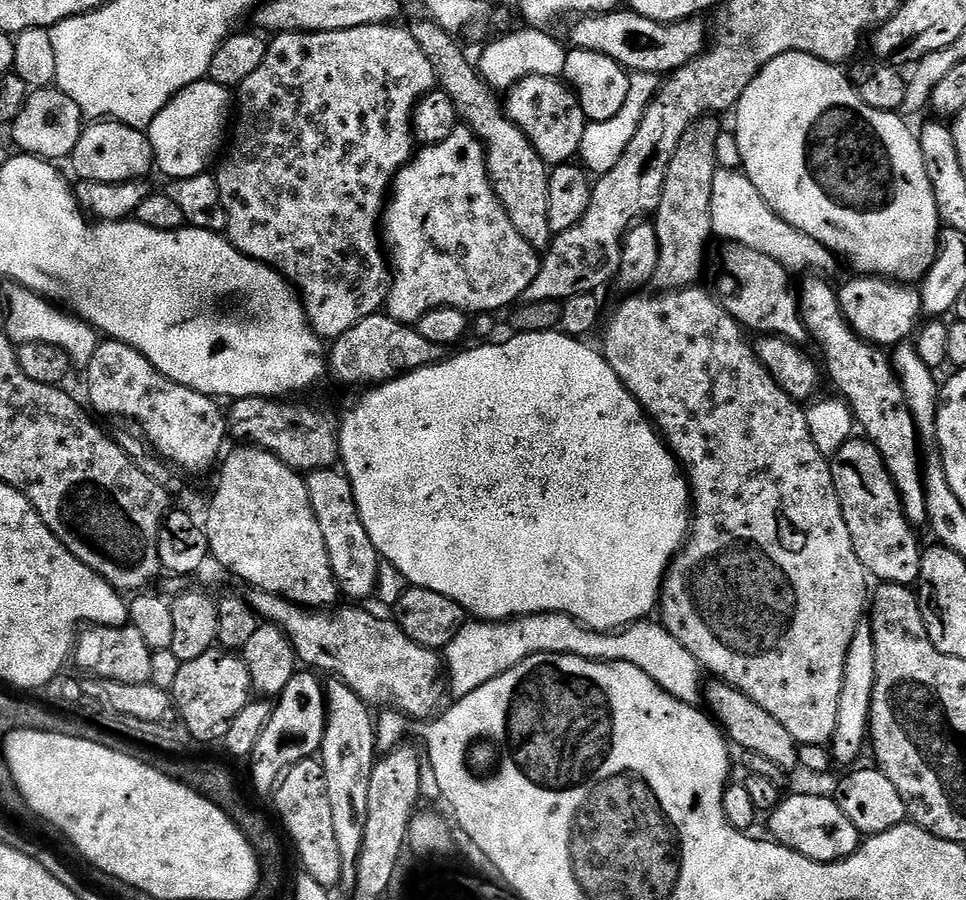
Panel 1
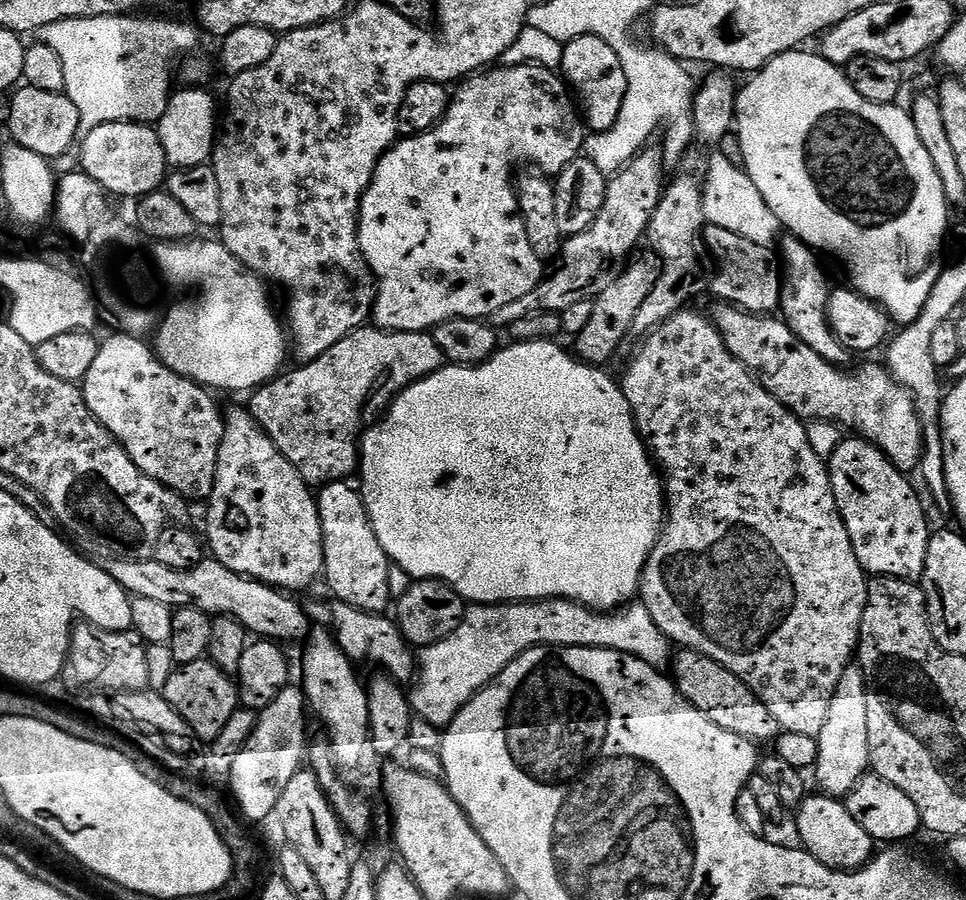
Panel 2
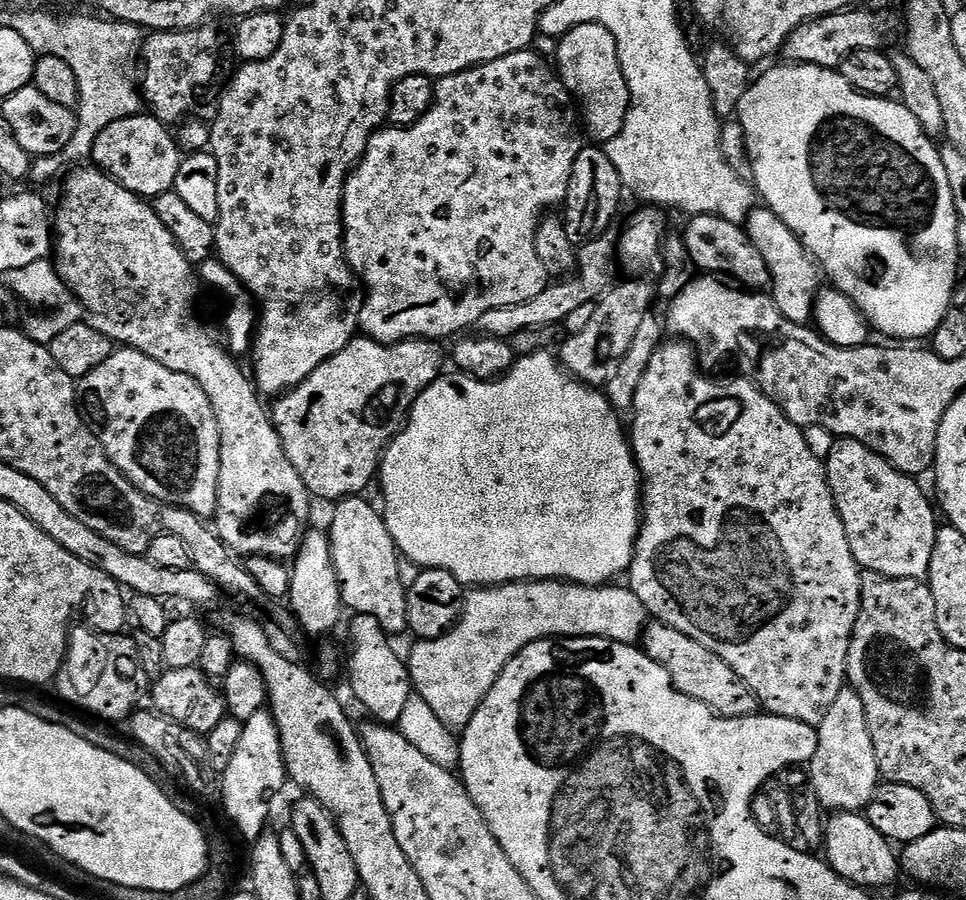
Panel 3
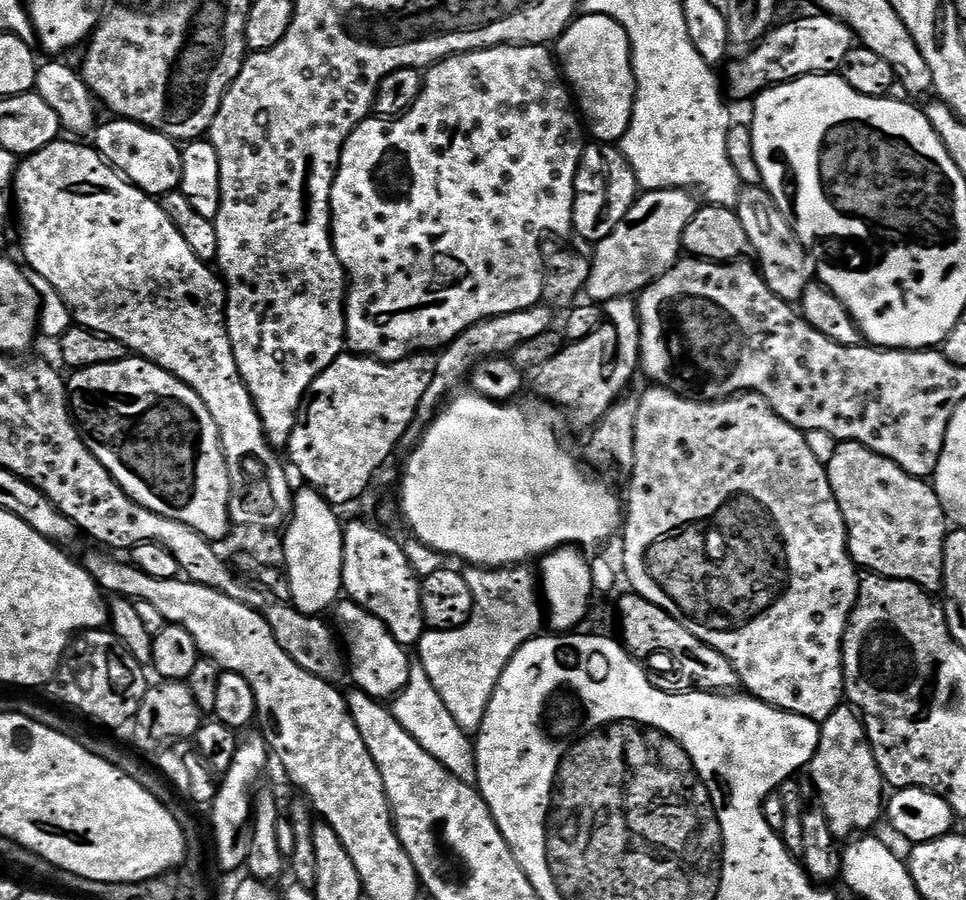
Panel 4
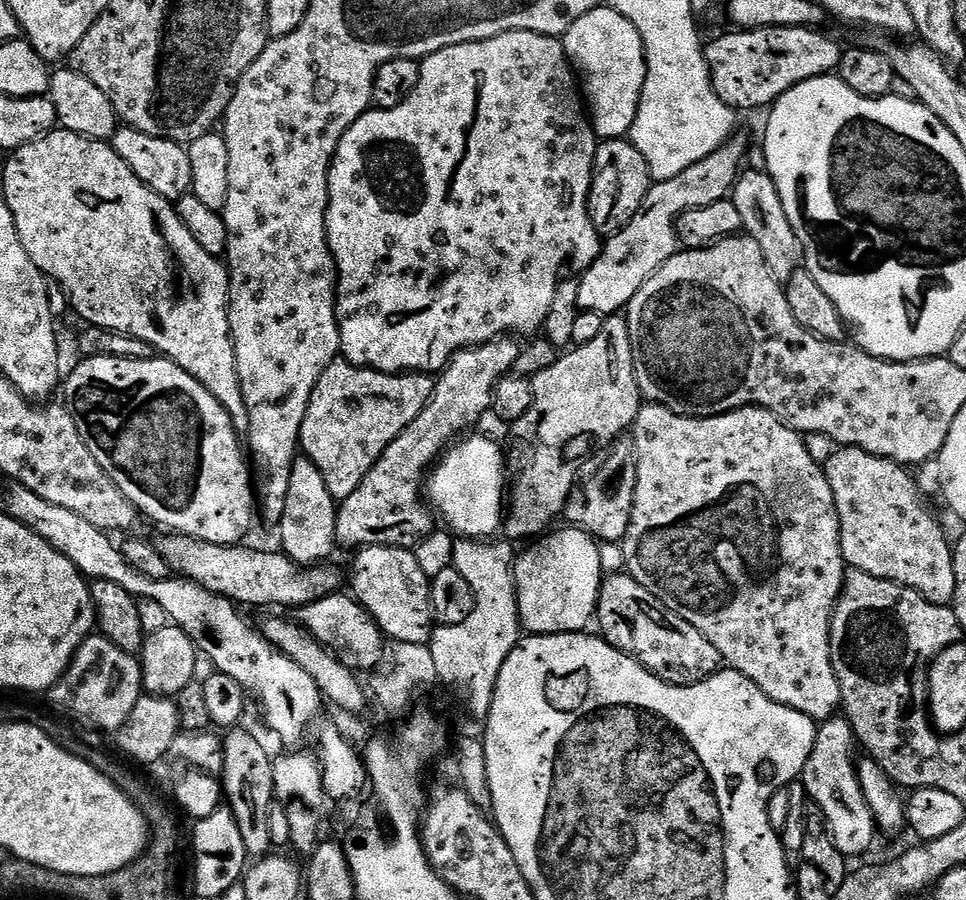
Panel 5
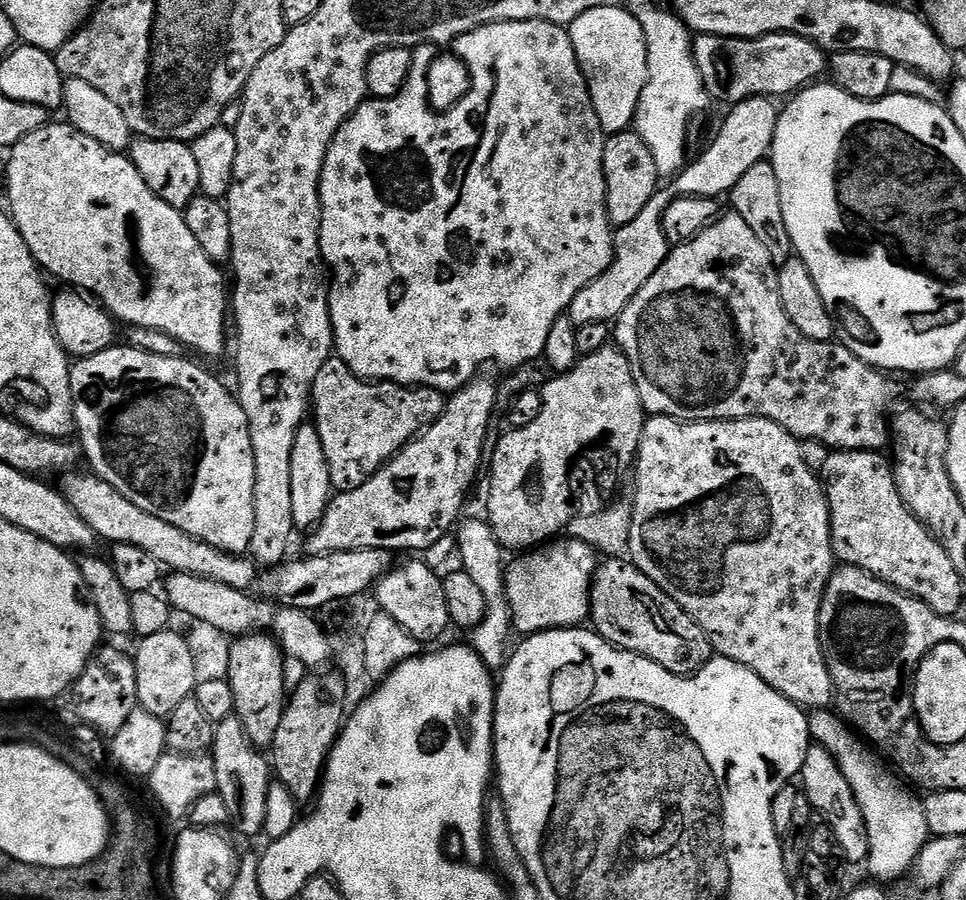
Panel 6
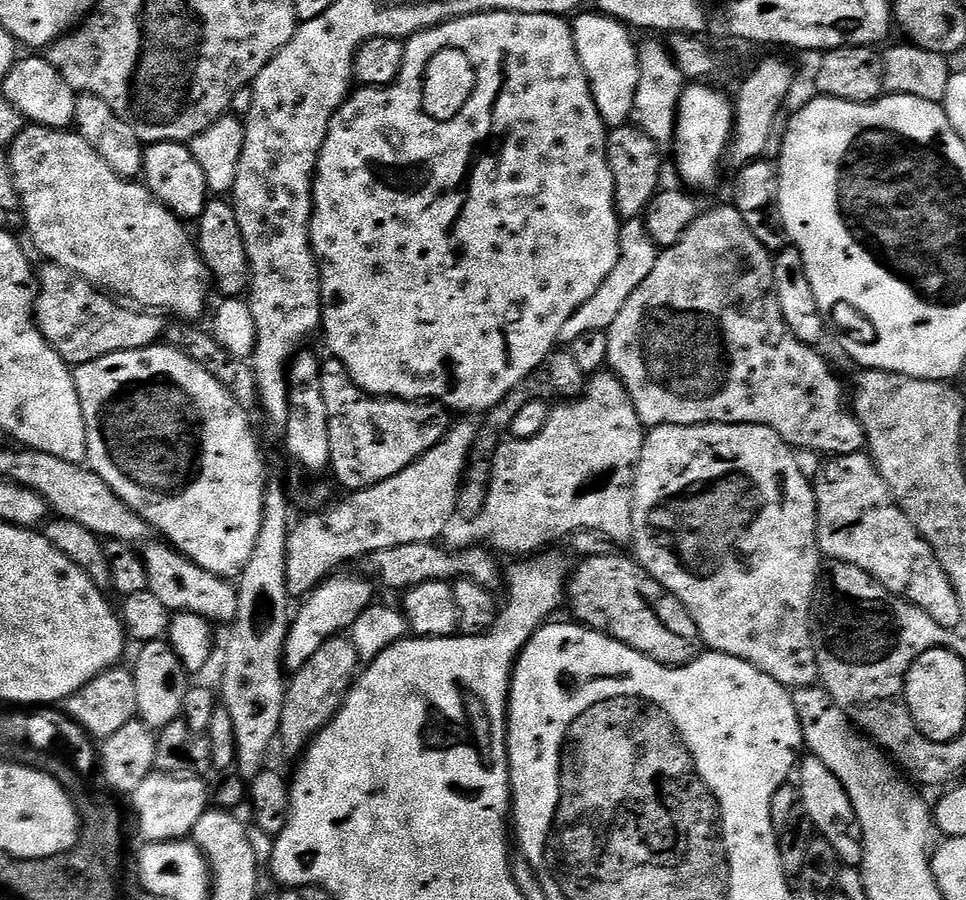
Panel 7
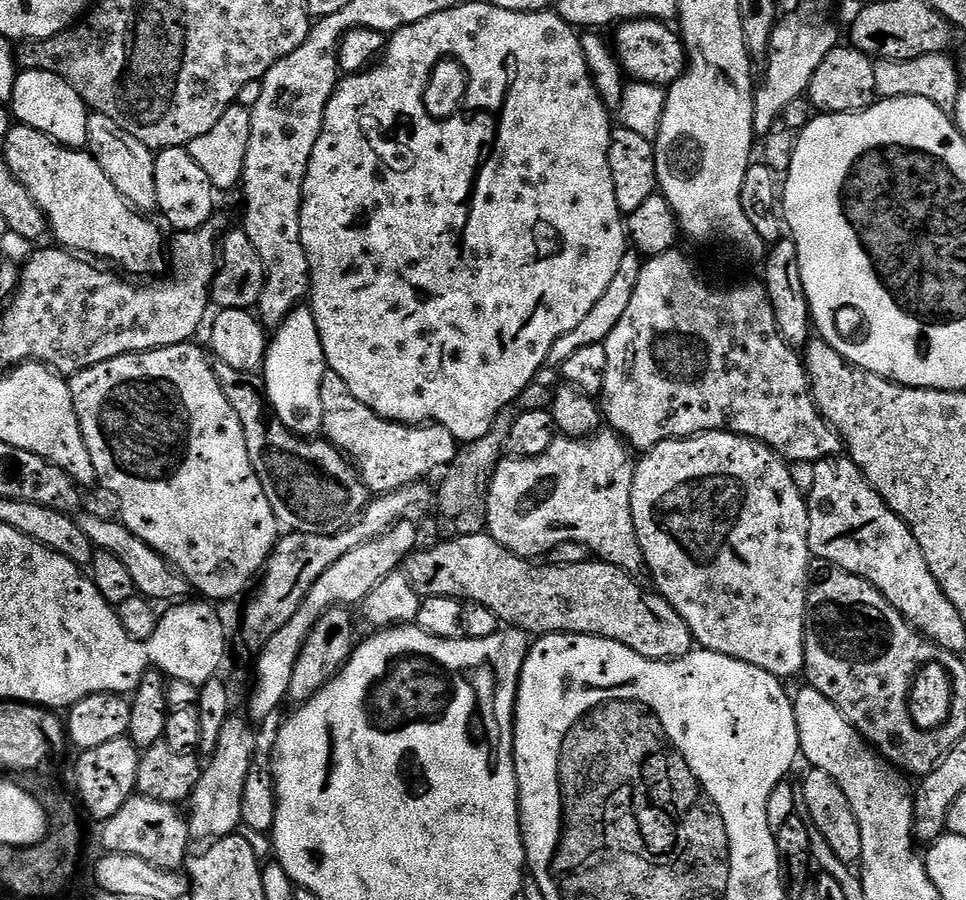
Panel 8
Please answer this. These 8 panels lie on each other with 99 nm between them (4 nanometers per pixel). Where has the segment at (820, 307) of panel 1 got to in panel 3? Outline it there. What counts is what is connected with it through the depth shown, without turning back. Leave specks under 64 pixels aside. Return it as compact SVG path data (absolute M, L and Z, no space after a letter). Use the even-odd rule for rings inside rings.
M766 206L753 207L746 221L746 231L750 242L758 246L758 254L762 254L766 262L770 295L774 306L782 310L782 318L790 318L790 322L795 324L811 325L814 302L822 287L822 269L816 259L804 249L804 244L793 234L790 226L786 226L786 222Z

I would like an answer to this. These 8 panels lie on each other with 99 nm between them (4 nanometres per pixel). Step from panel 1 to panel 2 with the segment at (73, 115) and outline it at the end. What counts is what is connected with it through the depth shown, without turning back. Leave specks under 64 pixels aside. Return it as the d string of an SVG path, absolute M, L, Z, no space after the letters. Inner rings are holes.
M27 86L17 87L11 93L6 128L7 131L12 131L11 139L15 143L44 157L49 162L67 157L71 153L68 151L71 148L73 151L82 132L78 118L78 106L74 106L74 102L70 102L68 95L64 92L38 90Z

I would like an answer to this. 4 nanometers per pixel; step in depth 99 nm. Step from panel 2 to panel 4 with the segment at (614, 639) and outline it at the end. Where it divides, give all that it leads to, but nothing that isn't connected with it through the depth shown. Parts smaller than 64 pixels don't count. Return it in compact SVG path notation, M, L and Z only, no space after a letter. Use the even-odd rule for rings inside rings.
M465 567L464 577L474 598L471 618L454 632L425 631L419 642L418 663L425 668L451 717L469 734L479 732L498 678L502 678L502 670L510 658L514 658L523 644L541 635L545 627L546 612L542 607L538 576L528 568L531 567Z

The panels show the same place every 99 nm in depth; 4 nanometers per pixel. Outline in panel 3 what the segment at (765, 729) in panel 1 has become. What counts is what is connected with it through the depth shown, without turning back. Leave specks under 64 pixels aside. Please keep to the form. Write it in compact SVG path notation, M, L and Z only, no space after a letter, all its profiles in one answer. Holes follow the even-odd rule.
M659 622L649 623L642 637L642 651L645 652L653 665L662 670L663 675L670 678L672 686L686 698L694 698L712 709L717 716L726 718L742 718L743 716L754 716L761 711L762 705L755 694L714 654L714 650L706 650L702 642L694 642L694 638L686 638L678 630L674 630L668 624Z

